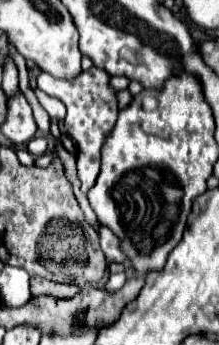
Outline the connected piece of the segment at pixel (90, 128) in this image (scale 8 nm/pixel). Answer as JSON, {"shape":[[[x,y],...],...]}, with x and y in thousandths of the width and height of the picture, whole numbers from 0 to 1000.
{"shape":[[[452,194],[379,206],[342,235],[269,235],[224,212],[187,212],[169,223],[169,252],[215,275],[279,287],[306,310],[306,339],[288,357],[306,391],[333,397],[352,414],[352,490],[361,490],[370,551],[393,562],[452,507],[452,449],[461,449],[452,438],[470,420],[470,397],[489,380],[507,380],[507,362],[525,362],[525,339],[543,328],[534,258],[507,246],[507,217]]]}

